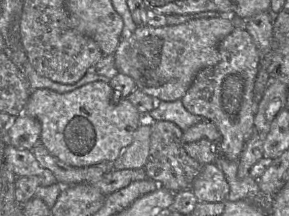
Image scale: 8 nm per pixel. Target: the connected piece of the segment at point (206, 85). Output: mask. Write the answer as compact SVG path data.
M239 27L220 41L218 52L218 63L197 73L181 101L188 112L211 121L217 127L221 134L221 156L229 161L238 161L253 132L254 86L260 54L248 31Z

